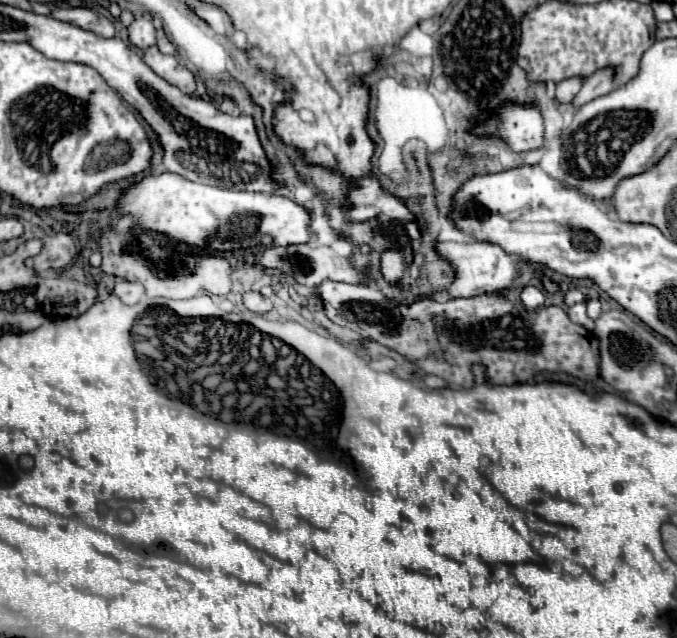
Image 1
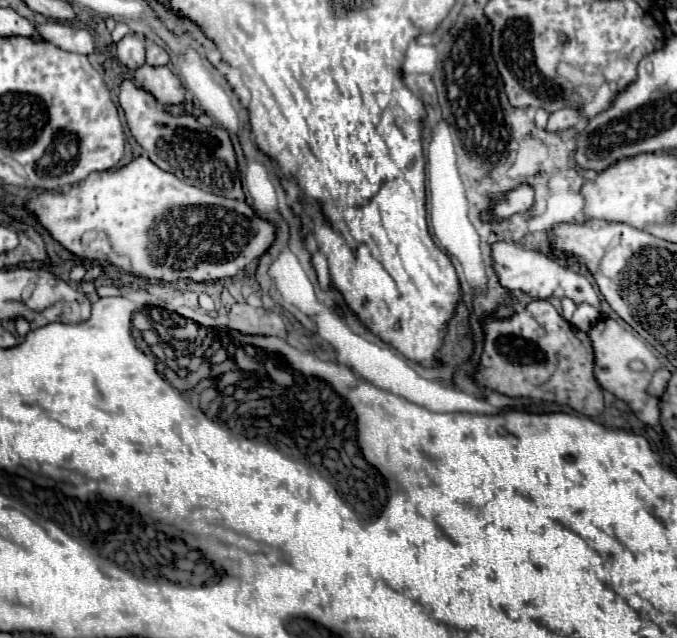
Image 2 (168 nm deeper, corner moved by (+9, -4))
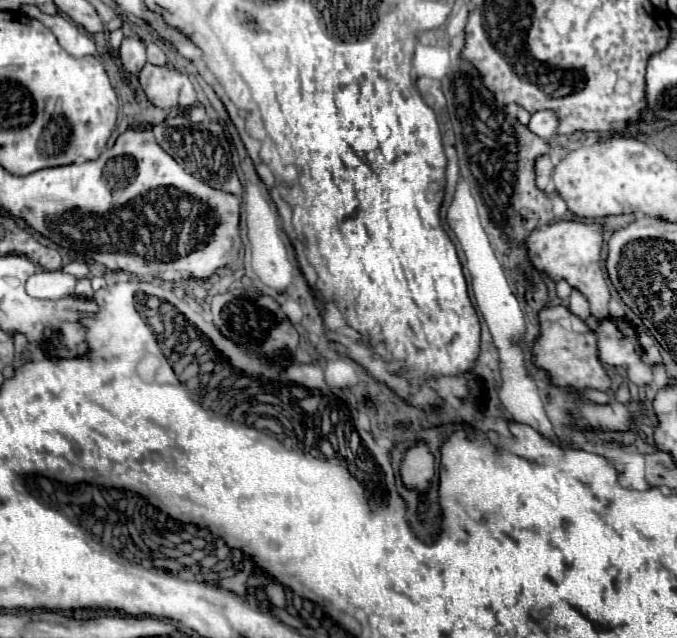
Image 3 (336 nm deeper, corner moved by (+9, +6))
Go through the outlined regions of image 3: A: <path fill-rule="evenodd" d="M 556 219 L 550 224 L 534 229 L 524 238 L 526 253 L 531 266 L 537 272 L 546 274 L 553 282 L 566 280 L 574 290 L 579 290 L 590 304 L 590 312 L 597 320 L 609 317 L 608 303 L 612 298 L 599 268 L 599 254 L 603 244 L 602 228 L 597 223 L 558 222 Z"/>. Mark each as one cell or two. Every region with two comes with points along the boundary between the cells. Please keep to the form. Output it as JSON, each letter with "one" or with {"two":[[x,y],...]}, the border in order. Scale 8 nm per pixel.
{"A":"one"}

